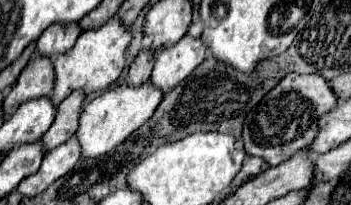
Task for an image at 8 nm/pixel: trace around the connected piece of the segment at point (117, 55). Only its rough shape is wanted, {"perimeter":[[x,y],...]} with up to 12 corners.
{"perimeter":[[118,16],[82,32],[54,60],[48,96],[106,90],[124,68],[128,26]]}

